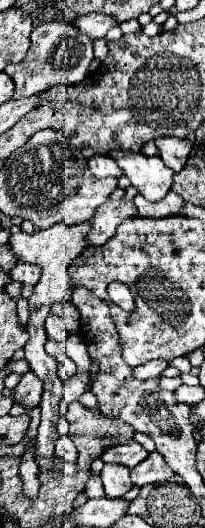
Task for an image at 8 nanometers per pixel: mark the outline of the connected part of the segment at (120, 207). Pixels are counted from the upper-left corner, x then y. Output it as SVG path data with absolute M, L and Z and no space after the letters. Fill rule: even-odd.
M106 202L102 208L94 212L94 216L88 220L90 224L90 234L86 236L90 246L102 246L106 240L112 238L116 232L118 224L122 224L126 218L138 216L136 208L132 202Z

